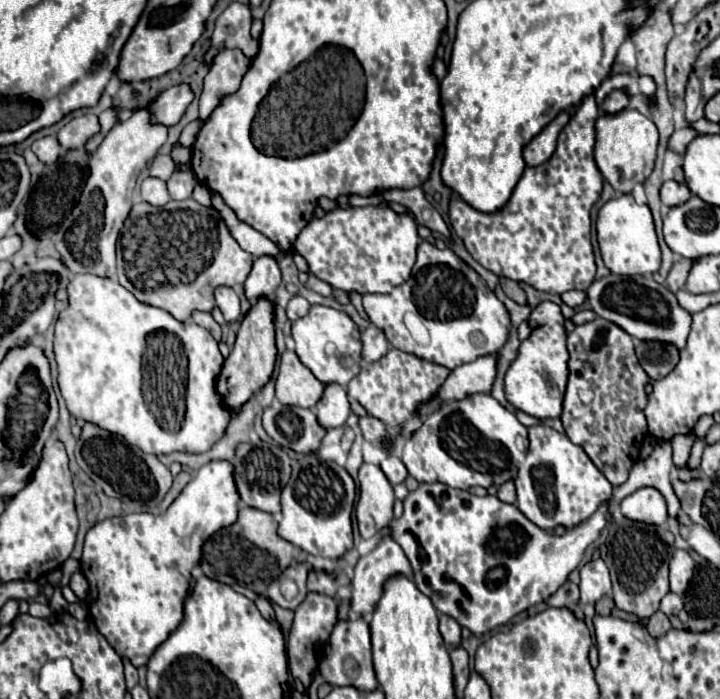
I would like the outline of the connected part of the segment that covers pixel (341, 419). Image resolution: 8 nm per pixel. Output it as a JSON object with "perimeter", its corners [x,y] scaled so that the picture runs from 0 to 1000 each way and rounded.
{"perimeter":[[[461,548],[450,557],[447,571],[439,577],[439,597],[450,614],[475,611],[486,594],[486,577],[478,554]]]}

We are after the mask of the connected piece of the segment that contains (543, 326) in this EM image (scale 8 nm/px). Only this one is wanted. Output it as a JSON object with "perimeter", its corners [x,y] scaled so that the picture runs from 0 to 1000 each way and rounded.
{"perimeter":[[[767,431],[747,433],[736,454],[733,465],[739,471],[736,482],[722,491],[719,508],[706,525],[700,536],[700,562],[703,571],[722,588],[744,597],[744,599],[761,599],[761,597],[778,597],[781,591],[781,574],[789,545],[789,499],[786,499],[786,468],[783,468],[783,451],[778,436]]]}

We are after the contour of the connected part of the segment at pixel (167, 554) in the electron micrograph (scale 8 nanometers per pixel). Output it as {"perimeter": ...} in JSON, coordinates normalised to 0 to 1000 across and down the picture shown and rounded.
{"perimeter":[[[294,660],[272,677],[272,682],[253,700],[247,714],[242,714],[225,737],[181,734],[172,740],[153,740],[133,748],[119,763],[111,817],[125,837],[119,854],[125,886],[156,923],[156,928],[167,940],[175,940],[186,954],[203,951],[219,923],[228,920],[256,886],[256,857],[261,851],[267,814],[281,800],[281,783],[292,765],[328,745],[331,717],[333,711],[322,688],[322,662]]]}

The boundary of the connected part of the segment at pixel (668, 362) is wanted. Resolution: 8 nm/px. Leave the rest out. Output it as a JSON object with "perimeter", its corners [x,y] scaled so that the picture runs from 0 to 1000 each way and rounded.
{"perimeter":[[[881,485],[881,494],[883,511],[906,545],[925,539],[942,519],[942,499],[931,491]]]}

